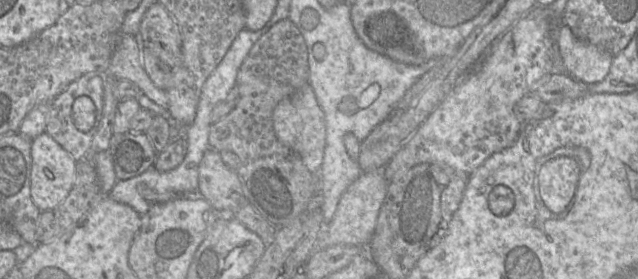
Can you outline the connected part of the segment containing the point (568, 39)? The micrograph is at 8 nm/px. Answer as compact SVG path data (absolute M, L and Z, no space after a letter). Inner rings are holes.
M567 25L556 30L556 44L565 71L584 84L598 83L608 75L613 55L575 37Z

